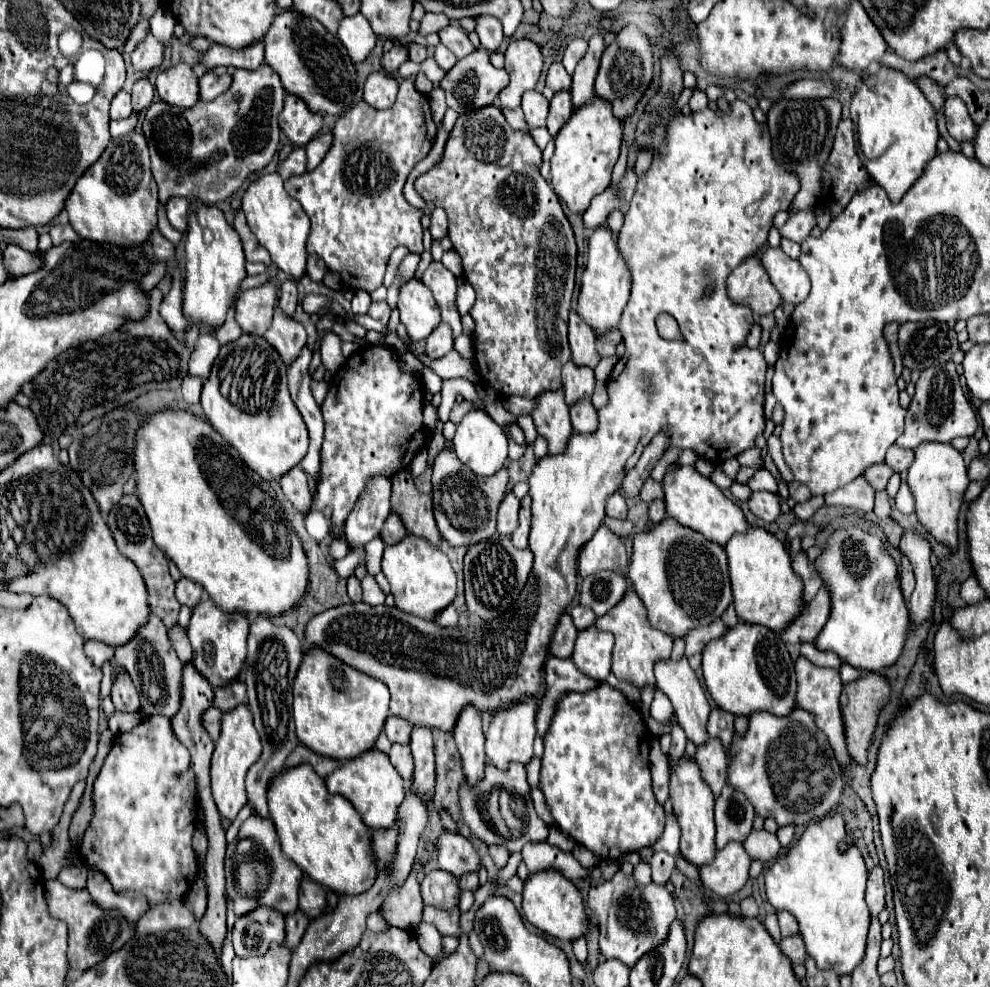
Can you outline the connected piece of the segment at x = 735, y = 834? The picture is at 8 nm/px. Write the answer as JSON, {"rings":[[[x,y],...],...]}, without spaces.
{"rings":[[[729,783],[723,785],[721,795],[715,799],[715,825],[717,825],[717,849],[729,841],[743,843],[753,829],[755,809],[751,801]]]}

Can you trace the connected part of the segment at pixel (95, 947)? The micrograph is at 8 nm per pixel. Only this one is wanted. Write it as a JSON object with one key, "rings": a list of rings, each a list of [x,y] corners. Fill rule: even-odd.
{"rings":[[[57,879],[45,883],[45,899],[49,905],[49,913],[55,919],[61,919],[69,927],[69,967],[71,969],[89,969],[103,961],[109,953],[121,949],[133,935],[135,935],[135,923],[127,921],[117,909],[109,911],[109,917],[105,917],[105,909],[99,907],[87,889],[69,889],[61,885]]]}

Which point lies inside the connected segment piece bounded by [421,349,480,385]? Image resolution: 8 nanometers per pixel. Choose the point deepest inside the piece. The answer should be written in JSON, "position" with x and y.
{"position":[451,366]}

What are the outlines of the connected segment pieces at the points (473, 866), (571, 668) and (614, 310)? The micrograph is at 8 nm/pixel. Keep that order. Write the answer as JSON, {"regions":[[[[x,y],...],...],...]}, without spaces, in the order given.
{"regions":[[[[451,831],[443,833],[435,849],[437,849],[437,859],[441,869],[457,877],[481,869],[481,859],[475,847],[471,845],[469,839],[465,839],[459,833],[451,833]]],[[[549,657],[545,663],[545,681],[547,691],[537,707],[537,735],[543,737],[551,725],[551,719],[555,715],[555,707],[559,699],[569,691],[589,691],[599,685],[597,679],[591,679],[583,675],[573,659],[559,659]]],[[[597,227],[589,237],[589,251],[585,273],[581,279],[581,289],[577,297],[577,313],[585,323],[595,331],[597,337],[609,333],[621,319],[621,311],[627,305],[631,293],[631,275],[627,261],[623,259],[617,241],[613,239],[613,231],[609,227]]]]}

